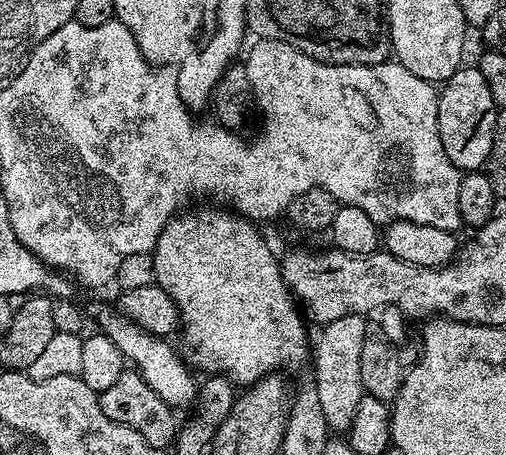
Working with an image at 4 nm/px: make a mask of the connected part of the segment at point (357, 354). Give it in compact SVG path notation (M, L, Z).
M347 313L342 319L334 319L319 331L320 338L314 341L314 361L316 357L316 382L314 388L322 415L326 415L329 430L336 435L347 434L354 423L358 403L366 396L362 383L362 347L370 330L359 313Z

